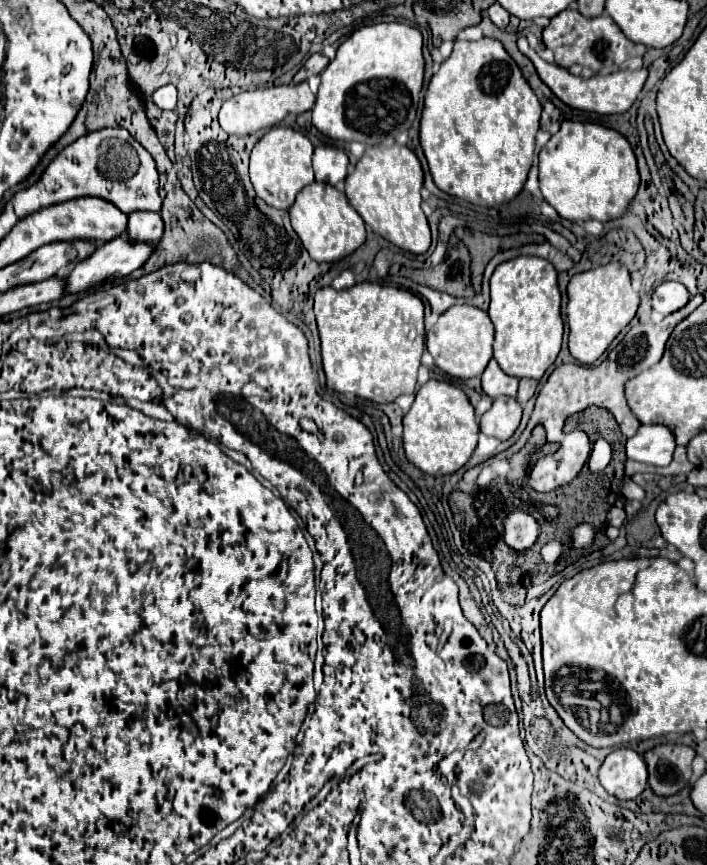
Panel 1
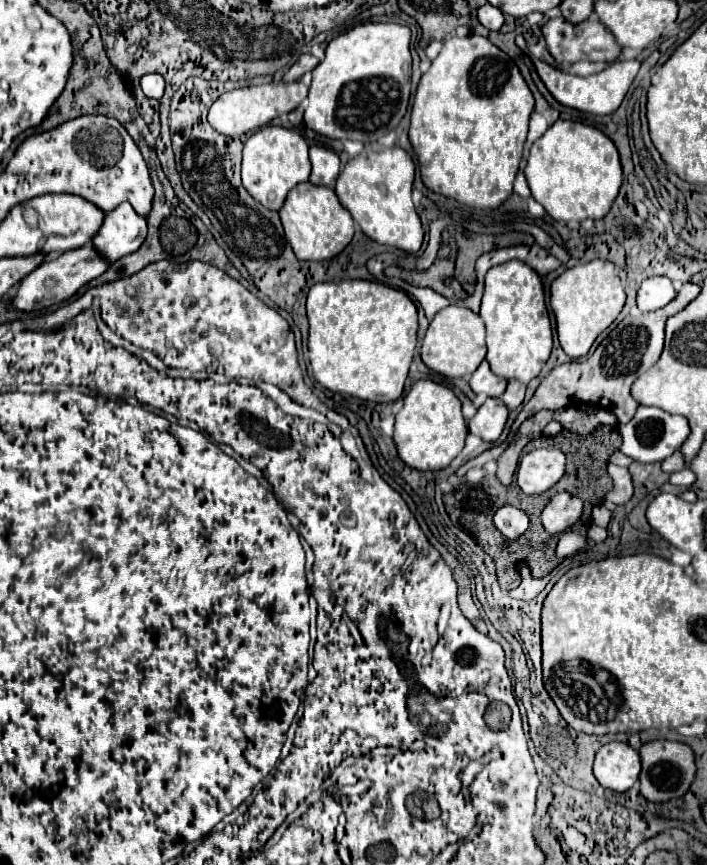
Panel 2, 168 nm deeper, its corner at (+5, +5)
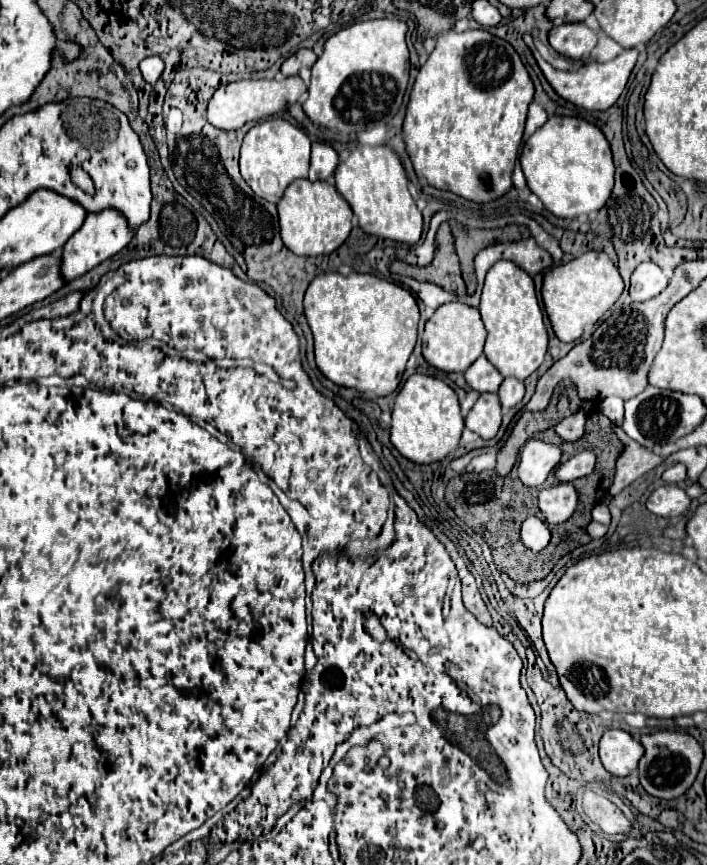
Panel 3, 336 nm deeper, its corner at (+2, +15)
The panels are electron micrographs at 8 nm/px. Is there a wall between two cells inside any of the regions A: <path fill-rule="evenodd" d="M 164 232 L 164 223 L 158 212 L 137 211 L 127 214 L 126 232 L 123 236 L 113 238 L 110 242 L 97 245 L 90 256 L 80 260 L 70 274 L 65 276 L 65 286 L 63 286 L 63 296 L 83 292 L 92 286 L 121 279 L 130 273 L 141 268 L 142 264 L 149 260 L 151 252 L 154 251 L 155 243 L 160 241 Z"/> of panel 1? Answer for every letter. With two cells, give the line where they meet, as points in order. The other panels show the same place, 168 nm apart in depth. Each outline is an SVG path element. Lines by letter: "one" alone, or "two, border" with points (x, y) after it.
A: two, border (124, 236), (132, 241), (154, 244)

